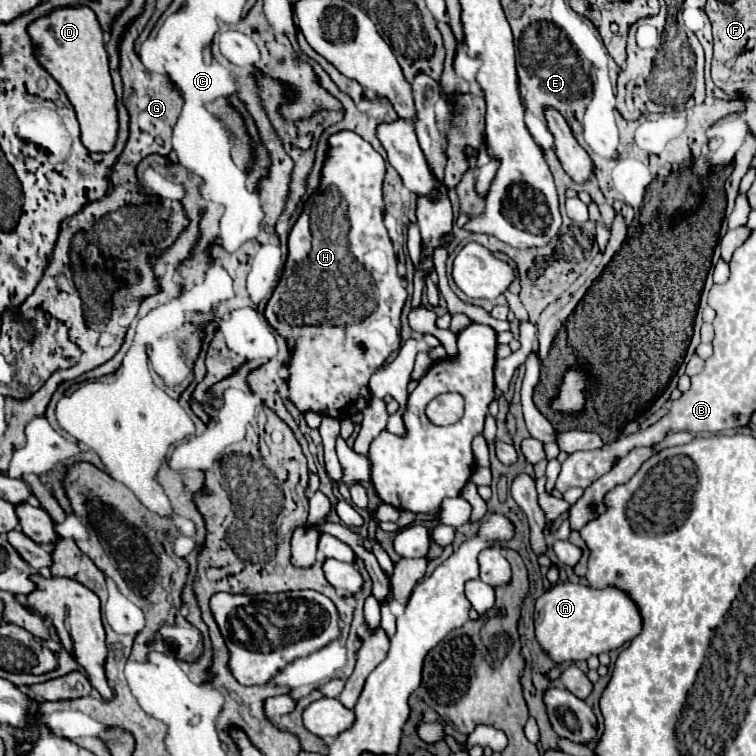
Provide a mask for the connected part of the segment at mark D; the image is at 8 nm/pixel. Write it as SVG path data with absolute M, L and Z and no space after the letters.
M84 4L56 6L50 10L50 14L32 20L26 32L32 40L38 64L54 80L58 80L76 110L82 128L82 144L90 152L110 152L114 148L118 130L118 116L114 104L116 96L108 72L108 54L104 50L102 30L98 26L96 14Z

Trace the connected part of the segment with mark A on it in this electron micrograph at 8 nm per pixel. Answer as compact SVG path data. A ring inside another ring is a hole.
M558 582L546 590L534 608L534 634L540 648L556 662L578 662L592 654L610 652L624 646L642 630L636 604L618 588L590 588L582 584Z

